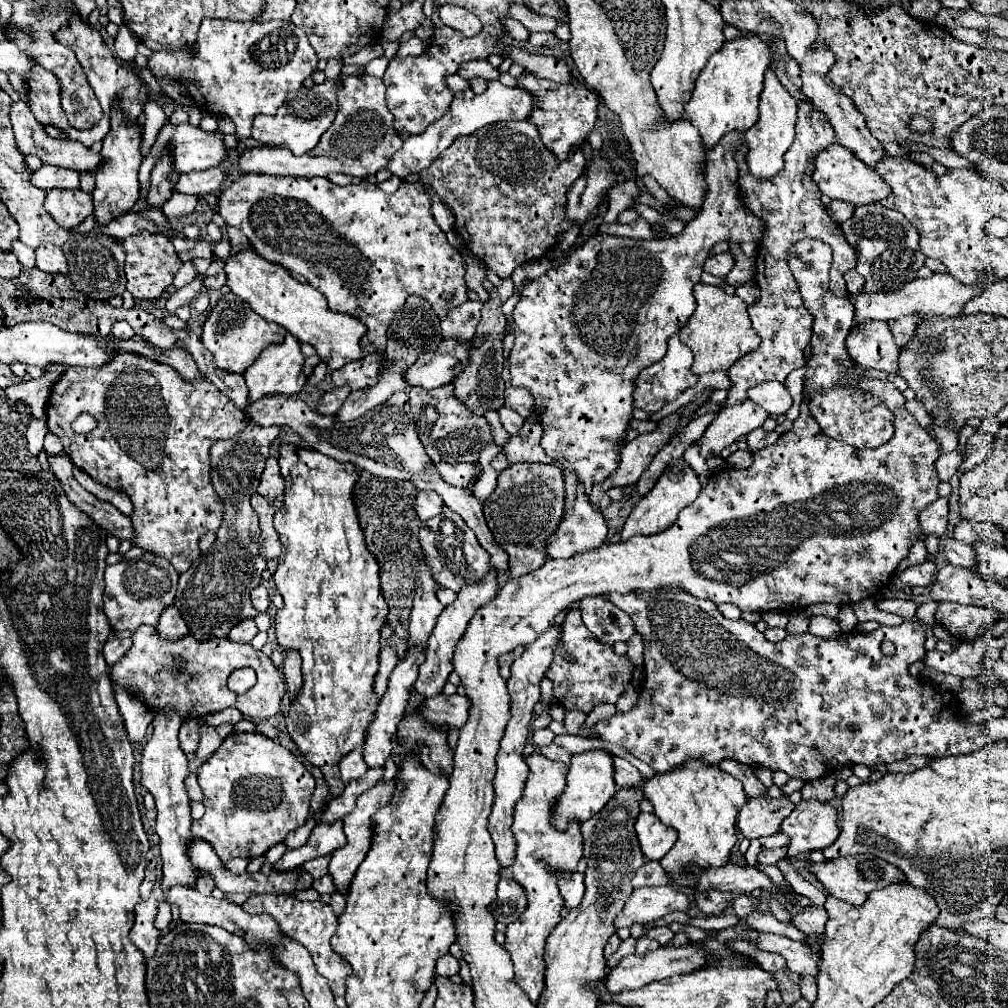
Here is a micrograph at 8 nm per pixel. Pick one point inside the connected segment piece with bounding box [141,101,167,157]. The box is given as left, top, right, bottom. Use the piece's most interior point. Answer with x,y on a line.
154,117

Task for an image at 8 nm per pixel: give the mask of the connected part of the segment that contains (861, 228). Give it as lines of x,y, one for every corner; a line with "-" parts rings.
863,205
853,211
853,217
841,225
845,239
857,251
857,273
865,277
865,293
895,291
915,279
919,267
923,267
925,255
919,249
917,229
897,211
883,205

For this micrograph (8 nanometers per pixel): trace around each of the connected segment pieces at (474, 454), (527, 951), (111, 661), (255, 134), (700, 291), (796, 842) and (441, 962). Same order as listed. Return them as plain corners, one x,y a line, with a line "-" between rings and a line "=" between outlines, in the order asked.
443,385
433,391
411,387
409,405
415,421
417,435
435,463
475,463
479,461
479,451
491,443
491,427
485,417
475,417
455,395
453,385
=
533,751
529,757
525,757
525,763
529,767
529,777
525,783
525,791
515,805
513,815
513,837
517,841
517,857
515,863
507,869
501,869
503,877
511,877
523,885
529,897
529,905
525,913
519,917
519,921
507,925
507,939
505,949
511,953
511,961
515,965
515,983
521,987
527,997
537,1003
541,997
541,991
545,991
545,939
553,931
553,927
561,921
561,909
563,909
563,897
557,889
557,875
571,875
577,869
577,863
581,859
583,851
583,839
579,833
579,823
569,825
565,833
557,831
553,827
553,803
565,789
565,773
567,765
549,761
539,751
=
115,637
113,641
107,641
105,647
103,647
103,657
107,661
109,667
113,667
131,647
131,639
121,639
121,637
=
343,65
341,73
335,79
329,79
321,85
303,87
287,97
287,101
277,109
275,115
257,115
253,121
253,131
251,137
259,143
271,145
271,147
287,147
295,155
303,155
317,147
321,135
329,129
333,123
333,115
337,113
337,87
341,87
341,75
361,75
364,74
363,67
357,65
=
697,283
695,299
697,299
697,309
679,333
681,341
693,351
695,363
691,371
695,375
703,375
709,371
727,371
737,359
759,347
761,339
751,327
747,305
737,295
729,295
721,287
=
803,799
797,809
781,823
781,831
791,837
787,857
795,859
801,853
825,849
839,837
839,813
827,801
=
445,955
441,959
437,959
437,975
441,977
453,977
459,973
459,961
453,955

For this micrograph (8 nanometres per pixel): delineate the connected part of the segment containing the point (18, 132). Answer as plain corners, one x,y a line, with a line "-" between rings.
19,101
19,103
13,103
13,107
10,109
10,120
13,127
17,147
21,149
21,153
29,155
37,155
41,157
43,163
49,163
49,165
59,165
59,167
65,167
65,169
73,169
73,171
79,171
79,173
95,173
101,163
103,163
103,157
101,153
95,153
93,149
85,147
83,143
77,143
77,141
67,141
67,139
53,139
49,137
43,127
39,127
37,119
33,117
33,113
29,111
29,105

